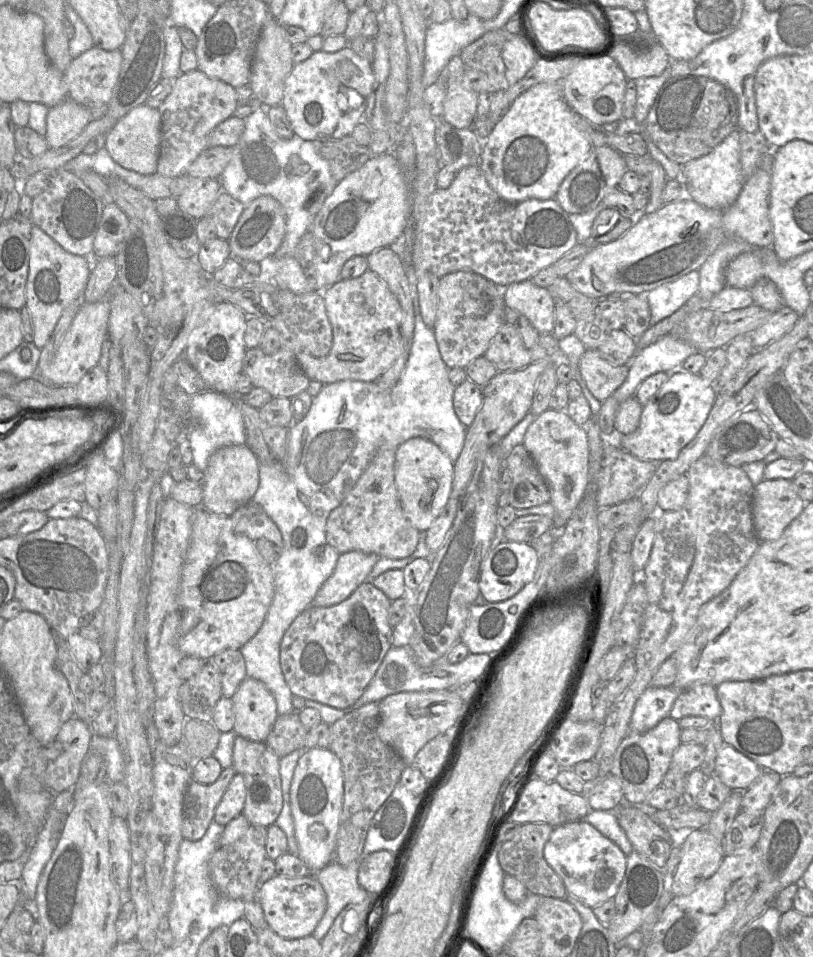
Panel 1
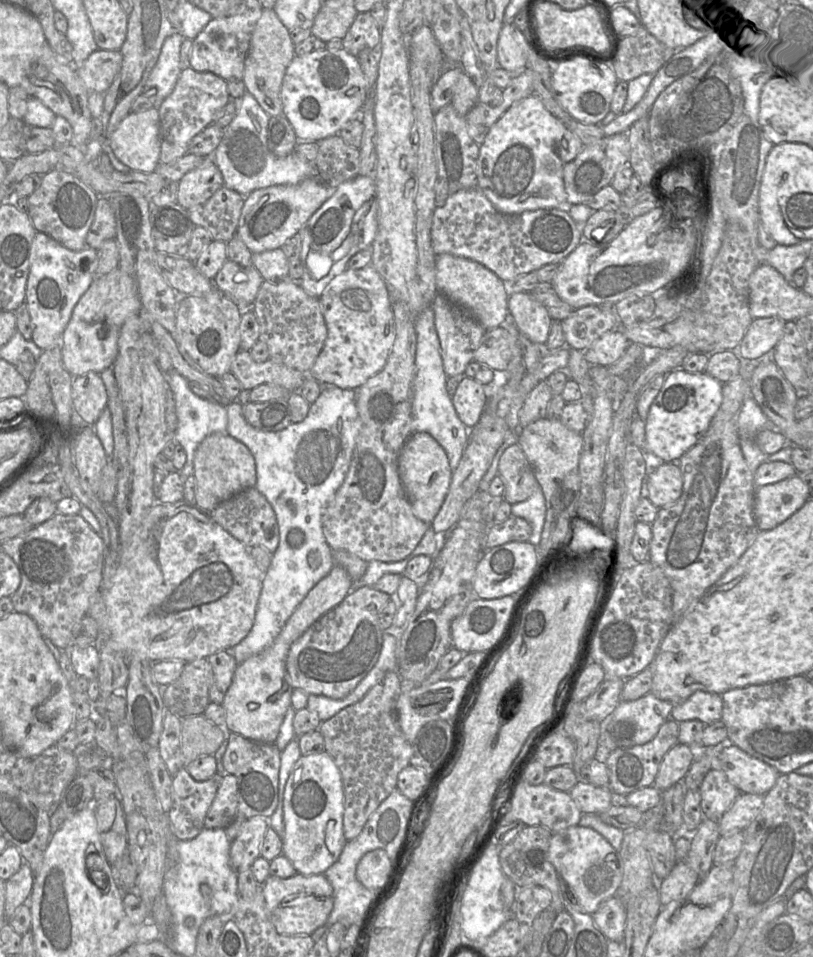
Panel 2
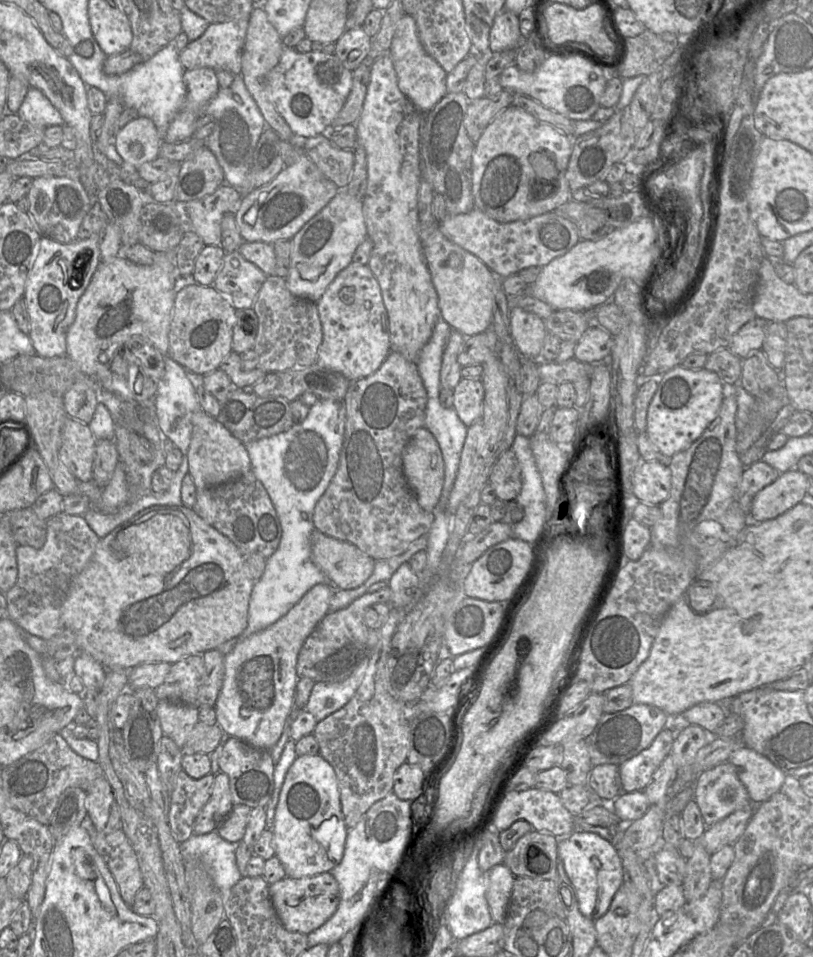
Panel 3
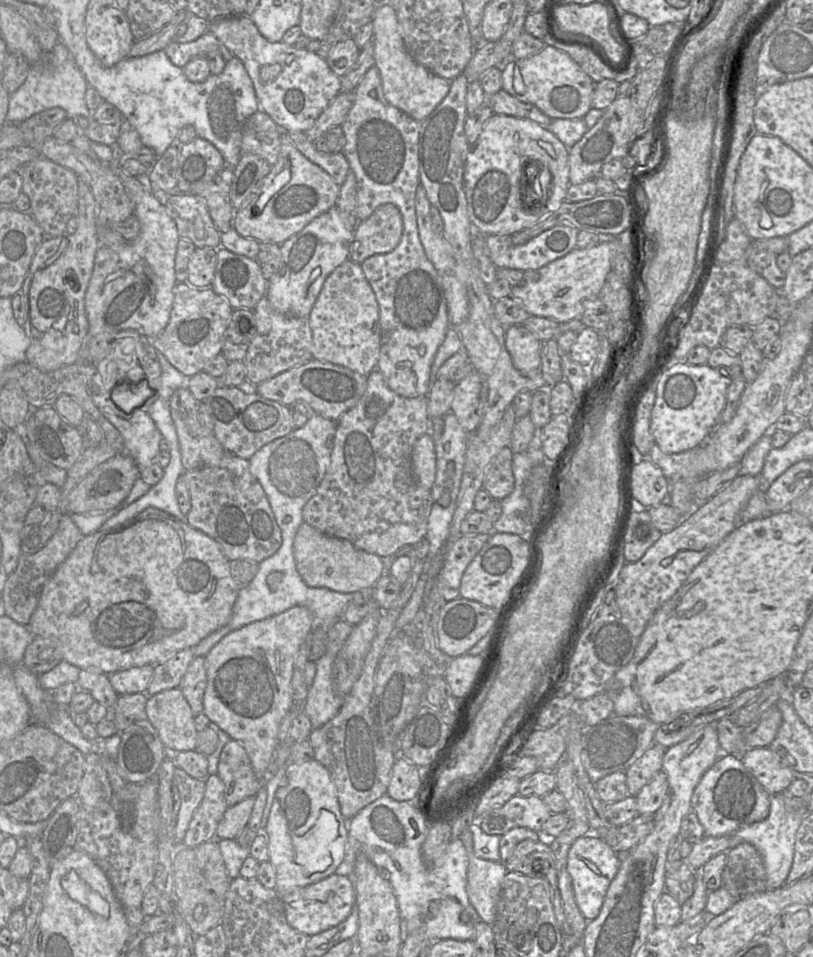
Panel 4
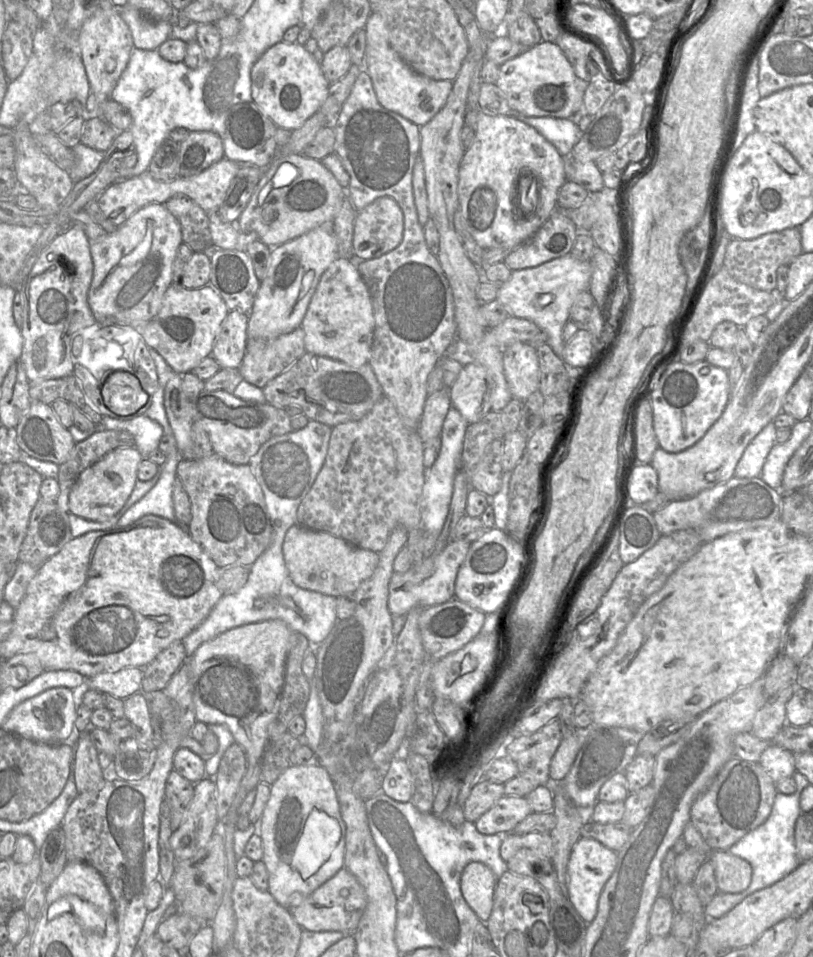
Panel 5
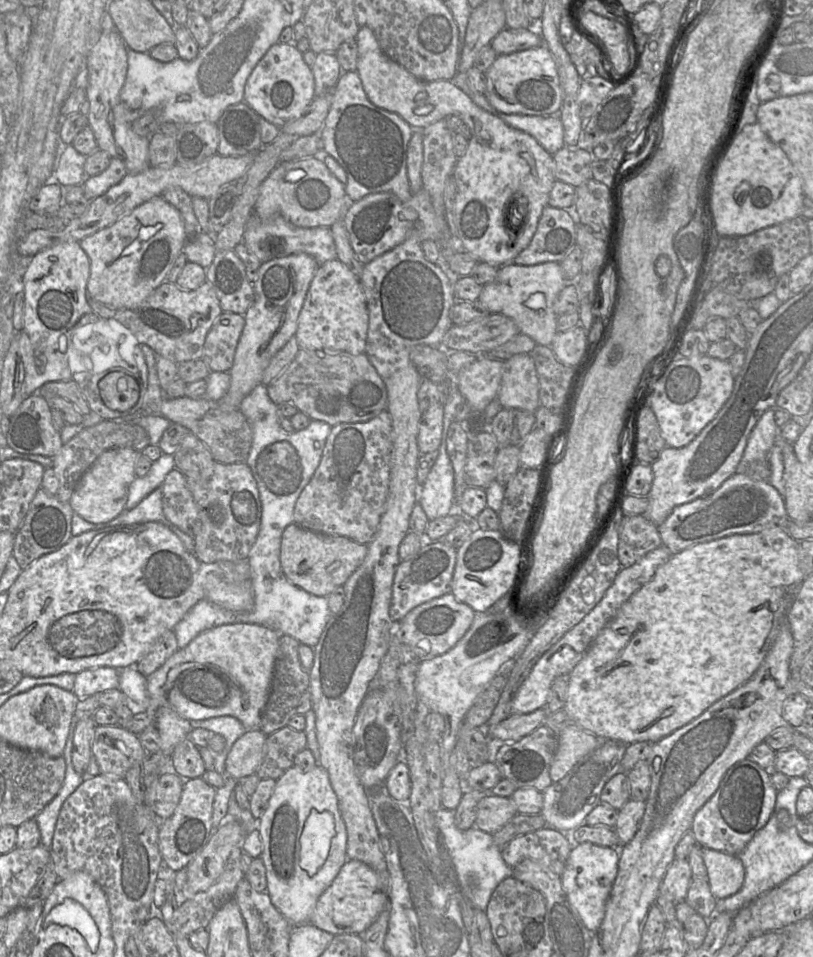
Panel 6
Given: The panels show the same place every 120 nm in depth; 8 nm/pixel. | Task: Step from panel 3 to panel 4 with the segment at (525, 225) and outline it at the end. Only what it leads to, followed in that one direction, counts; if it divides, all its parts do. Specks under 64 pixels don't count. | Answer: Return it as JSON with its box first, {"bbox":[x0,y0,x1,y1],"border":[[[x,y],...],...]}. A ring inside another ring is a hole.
{"bbox":[485,224,579,271],"border":[[[569,224],[556,225],[522,245],[514,245],[511,235],[486,235],[485,242],[489,256],[496,268],[511,268],[521,271],[537,270],[563,257],[576,248],[579,230]]]}

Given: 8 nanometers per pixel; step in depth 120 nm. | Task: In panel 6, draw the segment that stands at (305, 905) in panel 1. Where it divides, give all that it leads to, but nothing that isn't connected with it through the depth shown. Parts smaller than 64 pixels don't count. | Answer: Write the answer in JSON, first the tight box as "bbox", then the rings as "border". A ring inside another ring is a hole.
{"bbox":[310,860,387,935],"border":[[[347,860],[332,884],[319,897],[310,923],[332,935],[362,934],[387,907],[383,882],[367,864]]]}

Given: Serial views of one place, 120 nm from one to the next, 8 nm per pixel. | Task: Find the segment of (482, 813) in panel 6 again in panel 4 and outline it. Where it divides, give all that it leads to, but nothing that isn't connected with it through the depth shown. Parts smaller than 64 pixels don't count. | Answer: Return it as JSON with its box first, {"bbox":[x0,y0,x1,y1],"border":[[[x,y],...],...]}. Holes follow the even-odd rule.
{"bbox":[474,794,551,836],"border":[[[517,794],[504,805],[493,809],[474,822],[489,835],[503,836],[516,827],[541,833],[543,824],[551,815],[542,797]]]}

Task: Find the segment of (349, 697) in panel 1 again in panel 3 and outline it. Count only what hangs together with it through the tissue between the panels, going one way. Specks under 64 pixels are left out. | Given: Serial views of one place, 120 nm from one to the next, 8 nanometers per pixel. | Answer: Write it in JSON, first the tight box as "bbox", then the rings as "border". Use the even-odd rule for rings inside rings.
{"bbox":[296,586,392,683],"border":[[[390,586],[374,593],[367,592],[348,607],[328,612],[300,649],[296,667],[298,678],[308,677],[314,682],[339,683],[347,679],[363,661],[369,661],[378,642],[378,630],[366,625],[364,612],[375,603],[392,604]]]}

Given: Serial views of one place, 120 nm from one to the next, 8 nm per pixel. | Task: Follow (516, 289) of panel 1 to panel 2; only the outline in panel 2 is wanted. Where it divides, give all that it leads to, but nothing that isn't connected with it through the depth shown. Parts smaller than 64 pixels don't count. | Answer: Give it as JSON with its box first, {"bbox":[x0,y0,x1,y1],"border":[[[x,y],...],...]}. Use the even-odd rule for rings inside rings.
{"bbox":[508,292,553,345],"border":[[[512,292],[508,311],[519,332],[538,345],[545,345],[553,320],[547,309],[529,292]]]}

